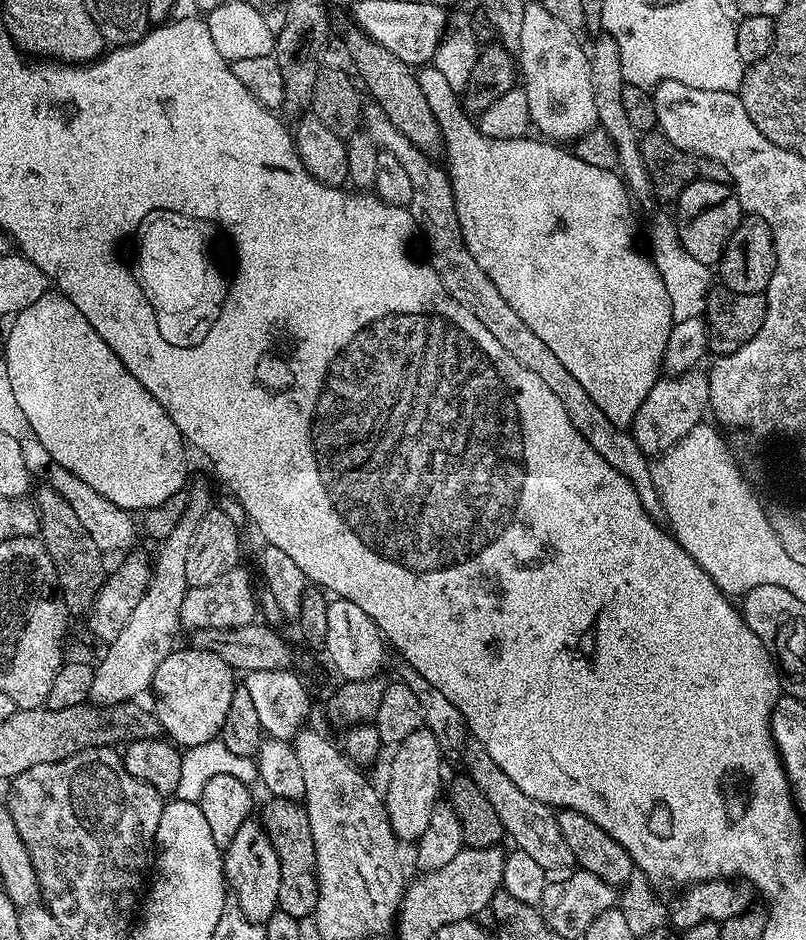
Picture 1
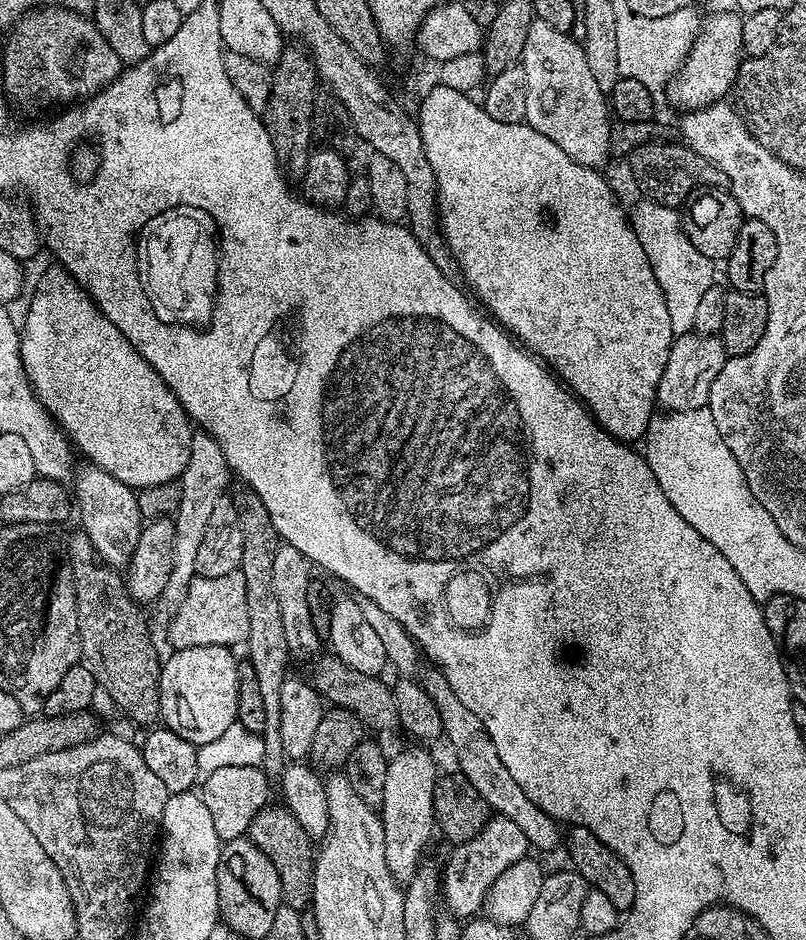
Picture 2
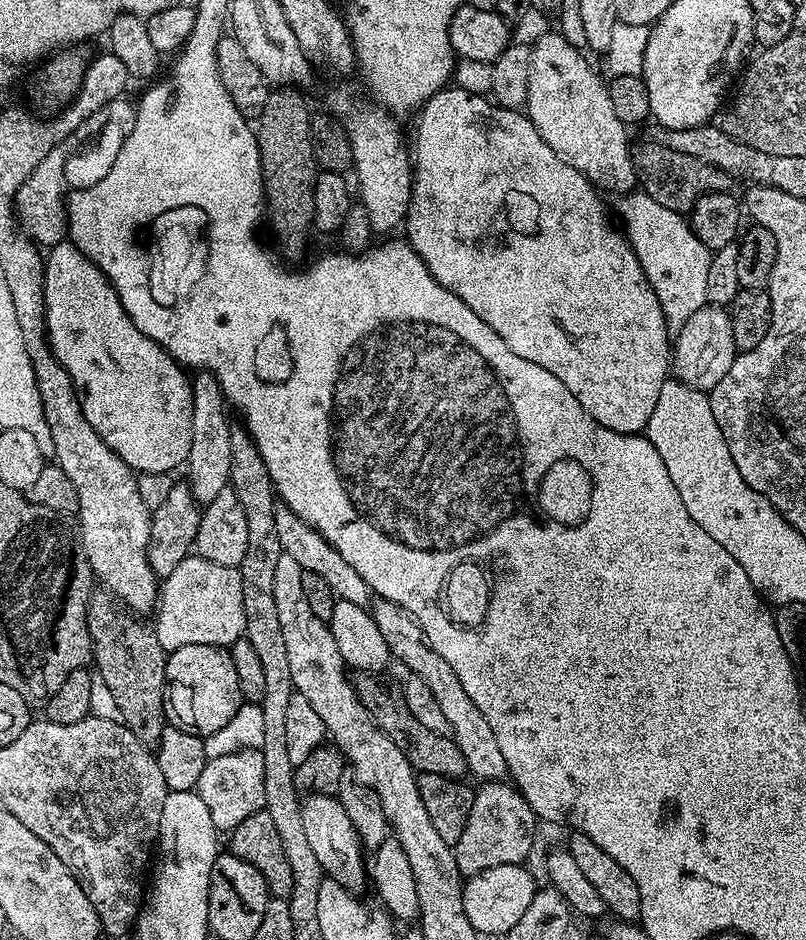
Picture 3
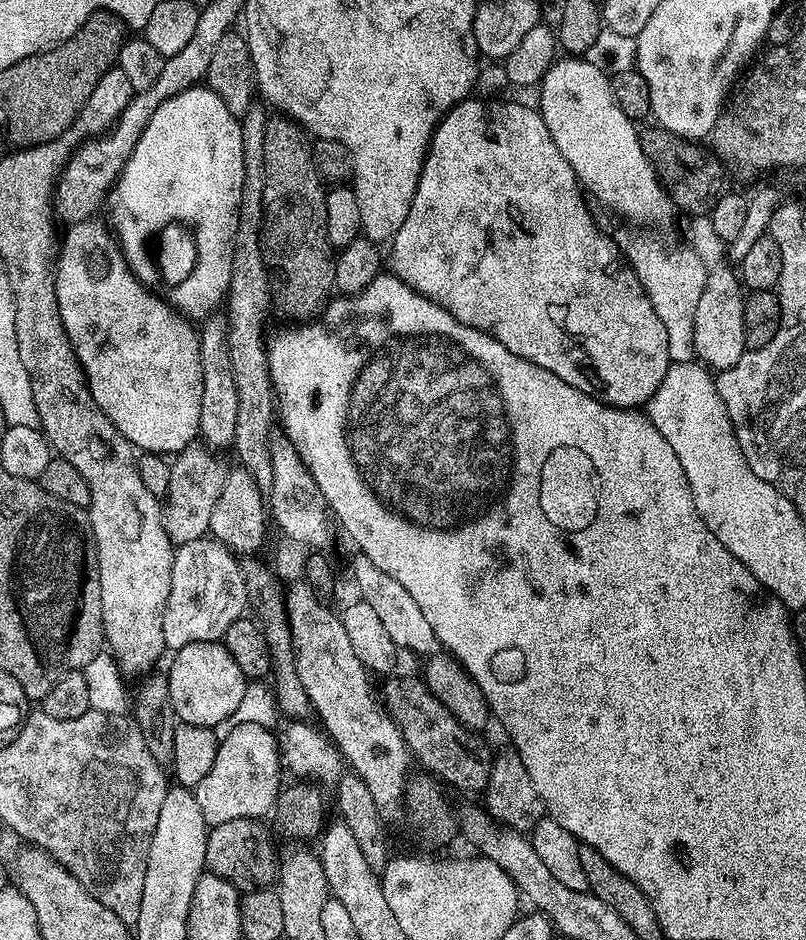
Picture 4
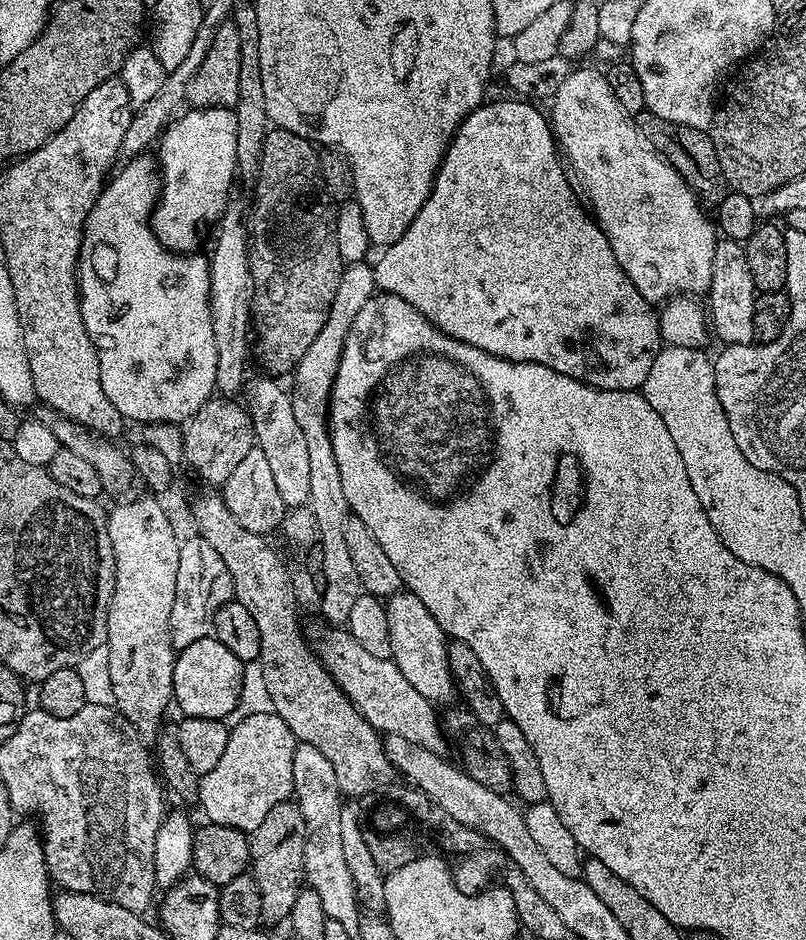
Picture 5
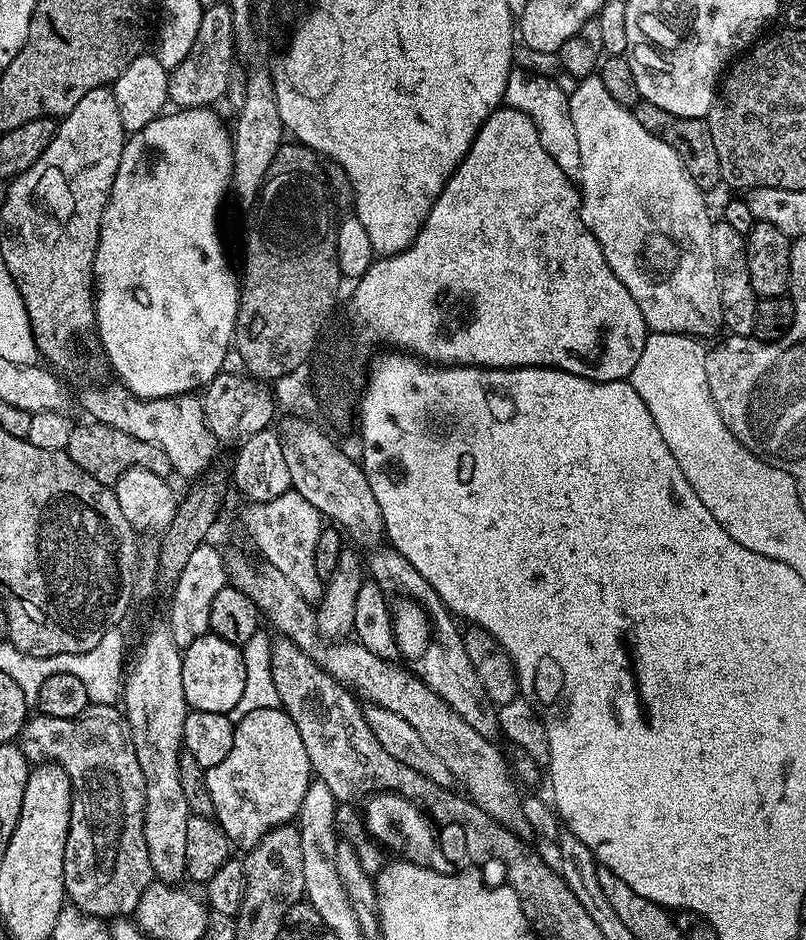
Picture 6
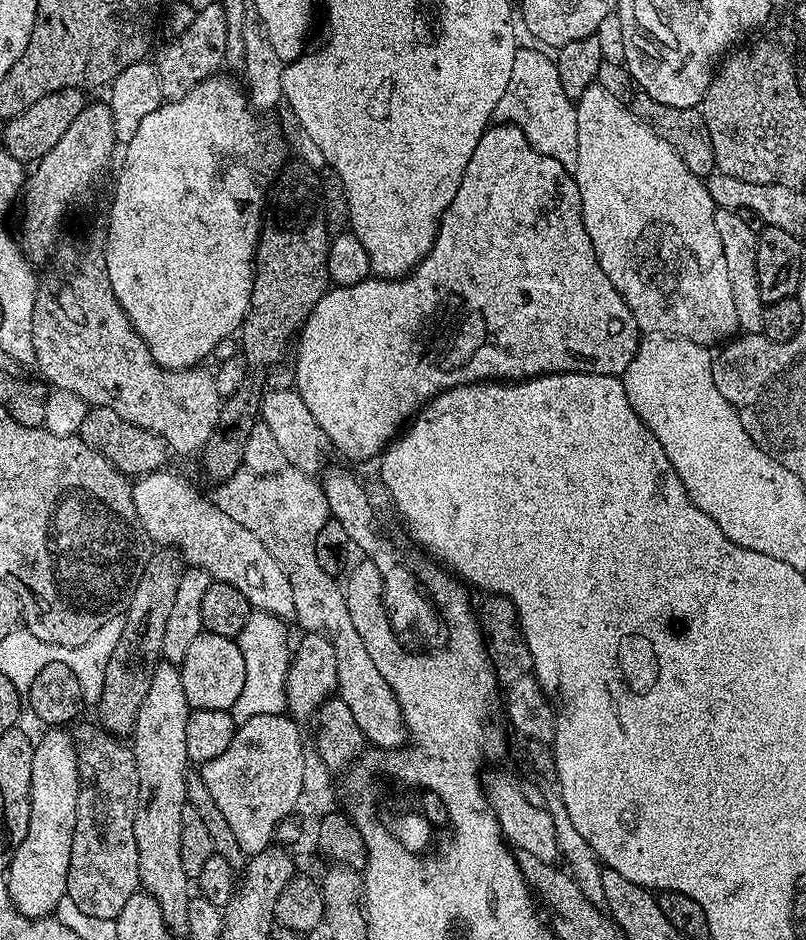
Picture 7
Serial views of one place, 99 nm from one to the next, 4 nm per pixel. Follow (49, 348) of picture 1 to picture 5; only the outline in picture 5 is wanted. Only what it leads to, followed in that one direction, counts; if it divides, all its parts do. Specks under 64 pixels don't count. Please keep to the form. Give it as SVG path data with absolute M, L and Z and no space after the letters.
M148 154L131 157L127 161L128 165L120 173L117 171L105 183L103 192L100 193L90 214L84 220L84 239L80 242L80 259L76 262L76 279L80 294L82 322L86 326L86 334L90 334L90 342L94 342L96 347L98 370L102 378L102 390L106 390L106 398L110 398L110 402L114 402L114 406L120 411L125 421L137 420L137 425L140 426L146 424L179 425L181 422L188 422L192 419L192 416L204 403L213 399L216 392L218 349L214 346L214 326L212 325L212 282L208 273L210 260L207 255L169 252L167 248L161 246L155 234L152 233L150 221L156 201L160 199L162 176L158 171L157 161L153 157L151 160L150 157L151 155Z

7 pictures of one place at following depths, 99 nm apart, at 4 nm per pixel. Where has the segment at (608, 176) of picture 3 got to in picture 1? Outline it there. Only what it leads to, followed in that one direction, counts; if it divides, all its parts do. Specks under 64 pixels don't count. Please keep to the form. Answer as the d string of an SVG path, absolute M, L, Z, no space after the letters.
M539 2L525 3L518 72L535 131L552 142L575 142L581 134L597 127L589 53L580 45L580 39L563 22L558 22L554 14L548 13L546 6Z

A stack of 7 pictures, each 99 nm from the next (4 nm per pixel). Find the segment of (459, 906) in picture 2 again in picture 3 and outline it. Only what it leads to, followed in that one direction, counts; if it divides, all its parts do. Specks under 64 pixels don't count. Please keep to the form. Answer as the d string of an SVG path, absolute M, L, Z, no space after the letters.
M489 780L479 787L472 797L466 830L462 830L462 838L458 838L454 845L456 865L464 878L479 876L494 866L524 864L536 840L538 818L515 784L504 780Z

